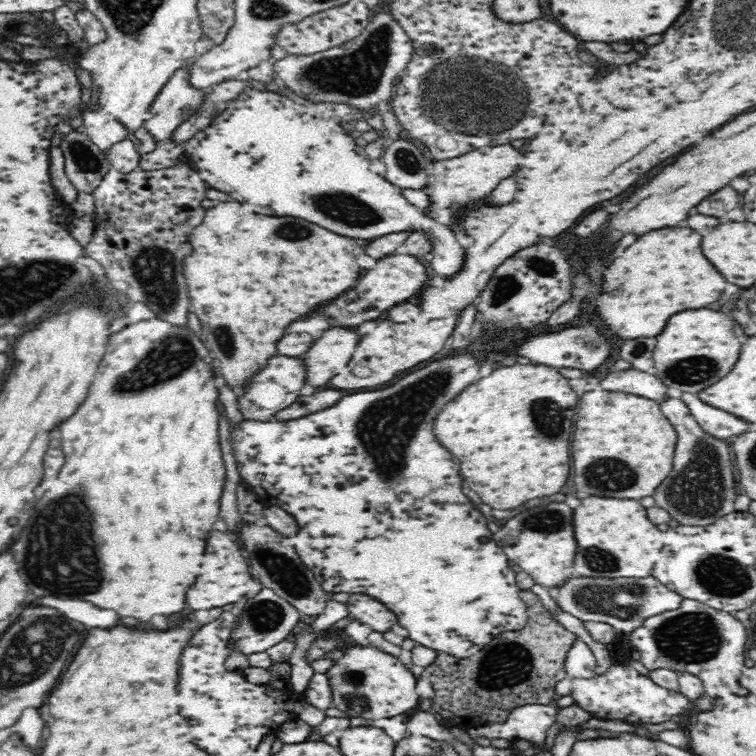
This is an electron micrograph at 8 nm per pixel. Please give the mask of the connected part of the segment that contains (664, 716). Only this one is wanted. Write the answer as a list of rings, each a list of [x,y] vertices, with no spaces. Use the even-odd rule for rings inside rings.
[[[617,663],[598,678],[572,679],[572,687],[571,695],[575,698],[576,705],[604,720],[619,718],[628,722],[660,724],[672,720],[672,716],[684,714],[692,701],[680,691],[664,688],[649,676],[630,667],[620,667]]]

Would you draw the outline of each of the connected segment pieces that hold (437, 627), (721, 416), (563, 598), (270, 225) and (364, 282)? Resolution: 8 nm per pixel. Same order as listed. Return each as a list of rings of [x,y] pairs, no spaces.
[[[460,350],[440,360],[430,360],[428,364],[412,370],[392,386],[348,394],[336,406],[328,410],[320,410],[318,414],[310,414],[306,418],[298,418],[290,422],[244,420],[234,432],[230,430],[229,438],[233,444],[232,451],[236,455],[236,461],[239,462],[238,471],[241,480],[248,482],[248,486],[252,487],[260,499],[274,502],[276,506],[288,511],[295,518],[300,528],[298,534],[292,538],[296,552],[327,593],[370,594],[380,602],[384,600],[386,606],[390,606],[396,612],[400,625],[410,633],[409,638],[437,652],[448,652],[458,658],[466,658],[472,654],[472,650],[480,650],[494,636],[523,630],[528,622],[528,608],[521,600],[521,591],[516,584],[517,573],[512,570],[512,564],[506,558],[504,550],[492,540],[488,518],[472,504],[470,498],[464,498],[458,462],[452,460],[452,454],[436,440],[432,432],[436,414],[442,410],[444,404],[448,404],[454,396],[458,396],[468,384],[476,380],[480,368],[482,364],[472,350]]]
[[[690,392],[677,393],[679,399],[690,409],[692,416],[700,425],[700,428],[708,435],[725,440],[746,432],[750,424],[736,418],[734,414],[728,414],[723,410],[718,410],[709,404],[704,404],[696,394]]]
[[[572,575],[561,585],[550,587],[557,609],[588,623],[605,623],[612,626],[617,635],[630,634],[634,628],[642,626],[642,622],[650,616],[678,609],[682,604],[682,596],[666,589],[654,577],[644,578],[620,577],[604,578],[600,576]]]
[[[234,200],[232,202],[219,201],[216,206],[205,209],[202,224],[199,224],[192,231],[190,243],[192,254],[185,258],[186,262],[183,262],[183,272],[186,282],[188,282],[190,304],[192,304],[192,310],[198,314],[198,318],[202,322],[202,336],[204,336],[204,342],[206,342],[208,350],[212,350],[214,358],[220,362],[218,372],[224,376],[224,382],[222,383],[236,393],[246,389],[250,378],[256,376],[258,370],[262,370],[274,356],[278,355],[278,342],[282,340],[282,336],[286,334],[286,328],[292,322],[300,320],[302,316],[310,314],[310,312],[314,312],[320,304],[324,304],[328,300],[334,300],[340,294],[344,294],[346,290],[354,288],[354,282],[358,282],[358,278],[360,278],[358,256],[362,254],[362,246],[354,238],[344,238],[340,234],[334,234],[334,232],[330,232],[326,228],[320,228],[320,226],[316,226],[312,222],[306,222],[306,220],[300,220],[300,218],[294,218],[294,216],[288,216],[288,218],[270,218],[270,216],[264,216],[264,214],[256,214],[250,208],[240,206]]]
[[[403,250],[379,258],[378,264],[374,268],[370,268],[360,278],[360,282],[356,284],[354,290],[346,292],[338,300],[334,300],[334,304],[326,306],[322,312],[332,316],[338,326],[352,324],[355,327],[364,320],[378,318],[384,310],[404,303],[408,298],[416,298],[417,296],[414,294],[419,295],[423,291],[426,282],[428,282],[428,274],[422,261],[422,259]]]

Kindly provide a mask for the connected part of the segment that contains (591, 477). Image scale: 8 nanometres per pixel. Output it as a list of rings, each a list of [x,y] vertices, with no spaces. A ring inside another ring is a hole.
[[[584,392],[572,440],[576,488],[586,494],[612,498],[638,500],[652,496],[672,470],[676,439],[676,431],[660,412],[658,402],[624,392]]]

